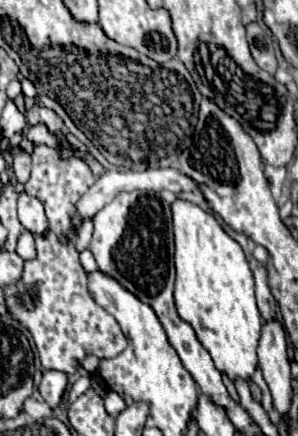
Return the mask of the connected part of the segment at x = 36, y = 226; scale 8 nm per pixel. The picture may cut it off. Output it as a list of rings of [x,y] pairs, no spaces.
[[[26,191],[18,195],[18,217],[20,217],[20,223],[32,233],[44,233],[48,229],[42,201],[28,195]]]

